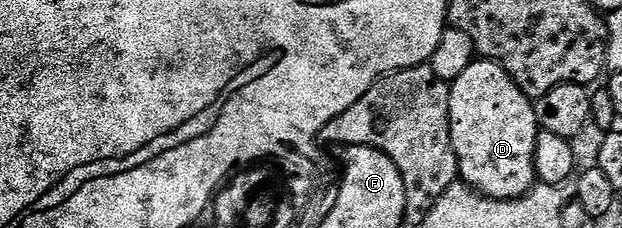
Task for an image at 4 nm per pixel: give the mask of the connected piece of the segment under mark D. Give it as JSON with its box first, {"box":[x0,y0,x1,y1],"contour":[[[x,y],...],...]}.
{"box":[449,60,537,200],"contour":[[[474,60],[471,68],[451,83],[449,88],[449,127],[451,144],[457,157],[457,173],[460,181],[472,186],[474,191],[486,198],[508,200],[522,198],[537,182],[535,172],[535,140],[537,139],[537,117],[533,102],[516,86],[502,66],[488,60]]]}

